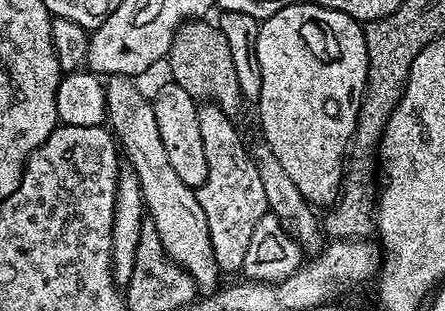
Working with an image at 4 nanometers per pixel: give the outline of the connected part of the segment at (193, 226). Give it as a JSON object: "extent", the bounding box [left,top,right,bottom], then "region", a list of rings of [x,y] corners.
{"extent":[105,76,223,287],"region":[[[129,76],[110,77],[105,82],[105,99],[108,125],[127,164],[139,176],[141,195],[152,224],[159,232],[159,238],[163,240],[163,248],[167,248],[170,256],[197,281],[198,287],[216,287],[217,277],[222,277],[223,271],[211,246],[207,216],[203,216],[203,208],[199,208],[196,189],[183,184],[171,165],[171,159],[167,157],[167,151],[163,149],[159,124],[155,124],[152,101],[140,95],[134,79]]]}

